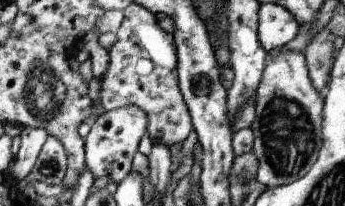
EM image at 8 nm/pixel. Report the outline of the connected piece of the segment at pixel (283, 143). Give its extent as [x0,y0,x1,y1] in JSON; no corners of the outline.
[253,49,324,188]

